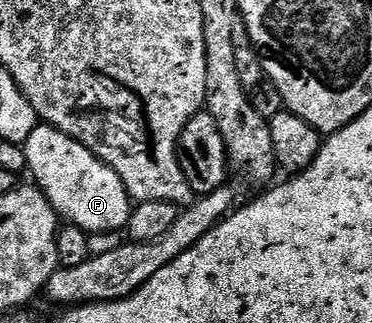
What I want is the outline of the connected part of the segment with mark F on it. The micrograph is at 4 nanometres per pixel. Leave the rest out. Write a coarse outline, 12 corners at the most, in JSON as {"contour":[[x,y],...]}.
{"contour":[[40,123],[21,153],[64,222],[126,230],[133,198],[80,141]]}

